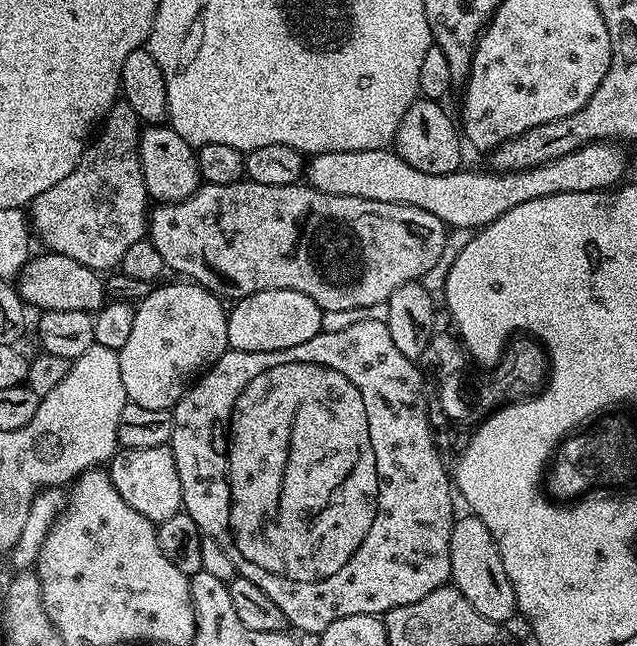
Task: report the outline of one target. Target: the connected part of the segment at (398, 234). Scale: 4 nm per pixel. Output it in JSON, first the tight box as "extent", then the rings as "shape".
{"extent":[147,179,449,314],"shape":[[[242,179],[233,184],[218,186],[217,184],[201,183],[190,198],[186,198],[181,204],[157,203],[151,209],[147,239],[157,247],[158,253],[164,259],[164,267],[177,272],[177,277],[185,281],[201,284],[208,288],[215,296],[227,298],[235,302],[262,290],[298,290],[298,294],[306,294],[314,298],[314,302],[325,314],[331,312],[352,312],[355,308],[376,308],[387,305],[388,299],[404,284],[419,281],[440,259],[444,256],[444,247],[448,244],[449,229],[434,214],[426,210],[418,210],[418,206],[406,206],[394,202],[374,202],[370,198],[350,198],[349,196],[335,196],[334,194],[322,194],[316,188],[308,187],[307,183],[297,182],[286,186],[262,186],[262,182],[254,182],[250,179]]]}

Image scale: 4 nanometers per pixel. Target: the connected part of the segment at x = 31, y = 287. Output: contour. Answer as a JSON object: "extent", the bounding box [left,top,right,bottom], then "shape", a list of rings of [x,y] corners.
{"extent":[18,254,106,313],"shape":[[[44,254],[29,259],[28,263],[20,269],[18,277],[18,291],[20,299],[25,305],[36,307],[36,310],[49,312],[50,310],[82,310],[95,313],[106,303],[106,284],[101,273],[94,268],[87,268],[74,258]]]}

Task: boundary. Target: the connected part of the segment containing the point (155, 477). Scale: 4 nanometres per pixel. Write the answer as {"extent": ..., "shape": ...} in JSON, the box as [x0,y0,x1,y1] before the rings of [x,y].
{"extent":[110,446,184,522],"shape":[[[154,446],[146,450],[120,448],[110,461],[110,475],[114,490],[147,520],[159,522],[181,511],[184,502],[182,482],[178,478],[178,466],[174,466],[171,447]]]}

